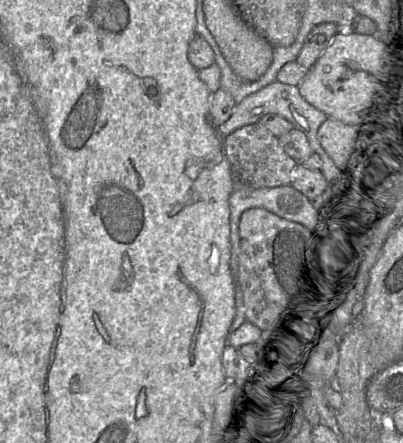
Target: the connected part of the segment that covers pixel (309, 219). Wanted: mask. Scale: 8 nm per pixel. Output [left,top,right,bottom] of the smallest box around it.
[229,182,335,332]

